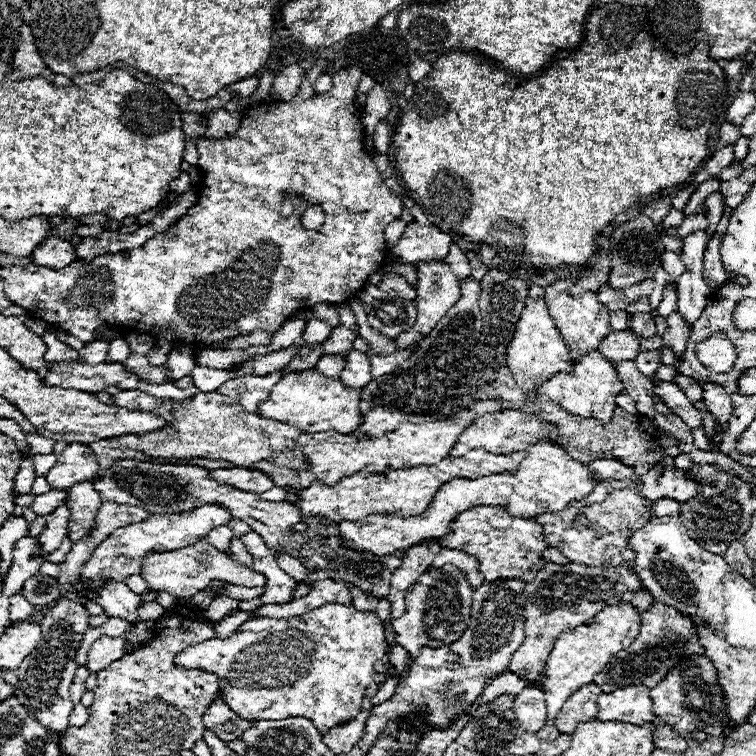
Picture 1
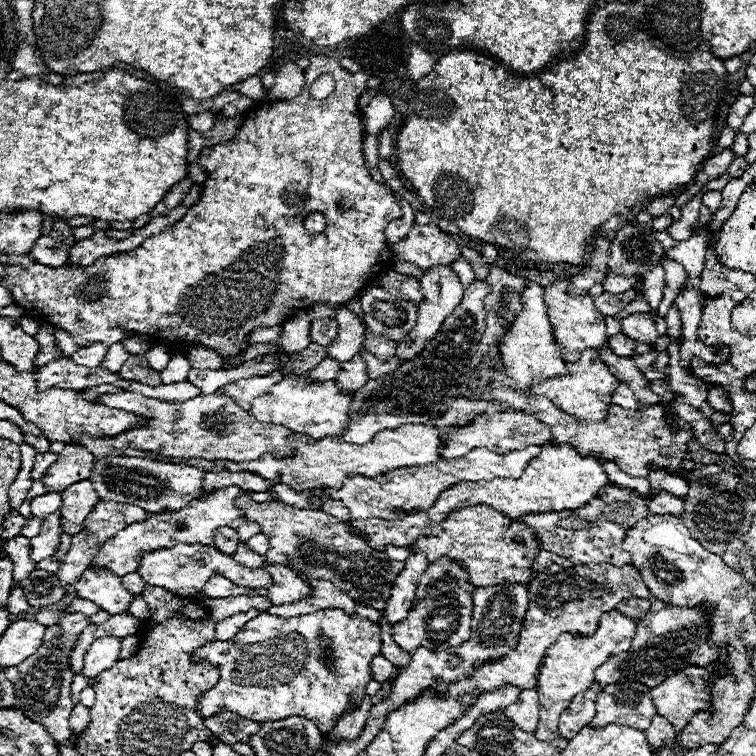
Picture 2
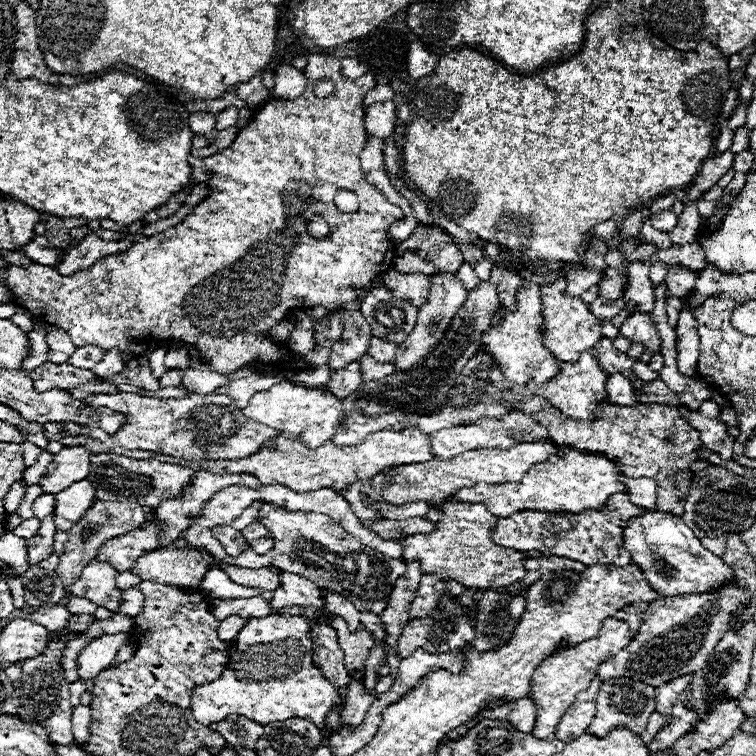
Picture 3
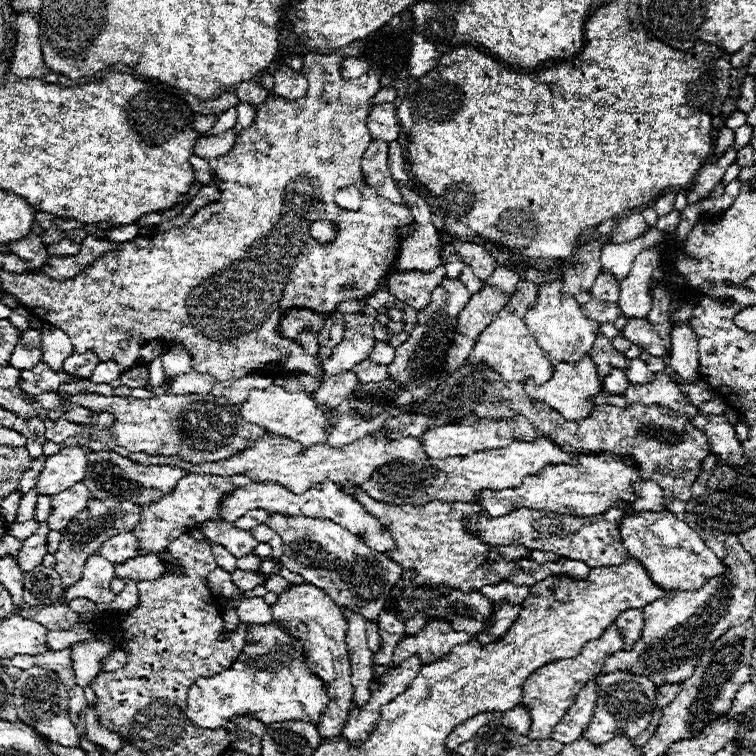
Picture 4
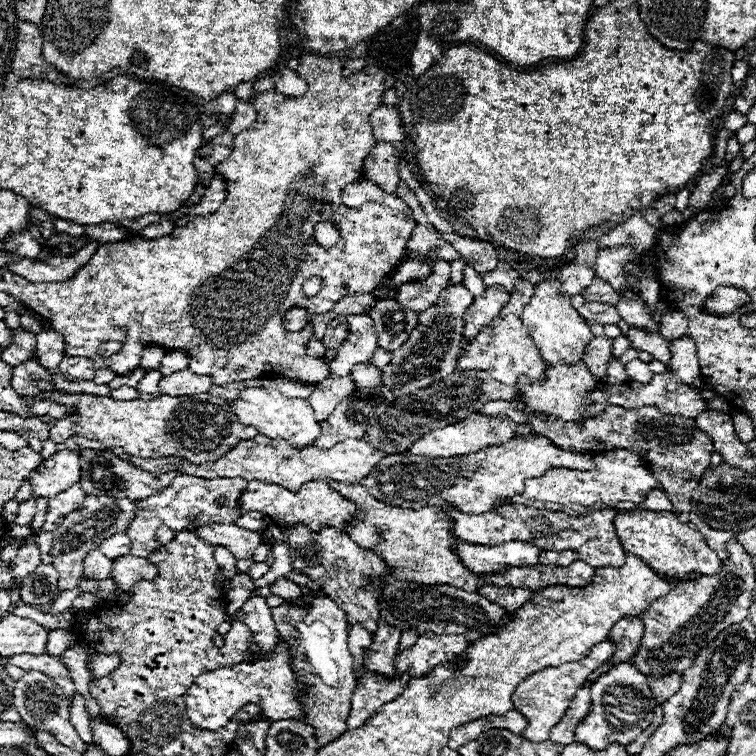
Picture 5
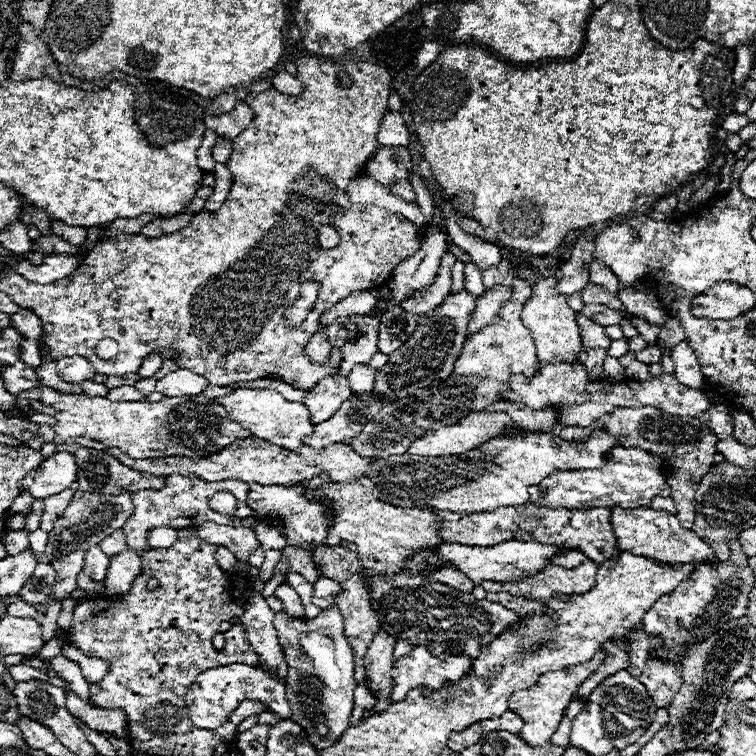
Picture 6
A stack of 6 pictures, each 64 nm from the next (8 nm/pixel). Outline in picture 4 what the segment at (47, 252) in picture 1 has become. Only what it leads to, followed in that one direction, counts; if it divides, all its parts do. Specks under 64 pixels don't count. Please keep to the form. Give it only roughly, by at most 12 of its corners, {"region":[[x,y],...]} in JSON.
{"region":[[40,236],[10,242],[8,250],[34,268],[48,260]]}

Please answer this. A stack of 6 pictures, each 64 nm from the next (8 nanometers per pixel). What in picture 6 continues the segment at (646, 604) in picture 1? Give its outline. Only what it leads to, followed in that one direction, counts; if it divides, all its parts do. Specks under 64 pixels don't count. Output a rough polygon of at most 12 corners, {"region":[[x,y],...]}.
{"region":[[622,640],[606,646],[604,664],[576,690],[574,698],[588,700],[594,688],[614,672],[628,668]]}

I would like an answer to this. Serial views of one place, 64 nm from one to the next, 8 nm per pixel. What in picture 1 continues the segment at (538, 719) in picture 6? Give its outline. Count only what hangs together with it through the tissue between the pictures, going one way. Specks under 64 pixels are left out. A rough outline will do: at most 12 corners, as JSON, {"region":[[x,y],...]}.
{"region":[[604,608],[562,632],[542,680],[548,720],[536,738],[560,736],[556,714],[612,652],[634,642],[640,614]]}

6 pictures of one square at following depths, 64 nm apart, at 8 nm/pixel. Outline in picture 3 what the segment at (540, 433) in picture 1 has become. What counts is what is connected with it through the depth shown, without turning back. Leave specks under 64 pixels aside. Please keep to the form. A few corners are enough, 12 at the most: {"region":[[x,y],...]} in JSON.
{"region":[[522,412],[430,434],[434,458],[546,440]]}

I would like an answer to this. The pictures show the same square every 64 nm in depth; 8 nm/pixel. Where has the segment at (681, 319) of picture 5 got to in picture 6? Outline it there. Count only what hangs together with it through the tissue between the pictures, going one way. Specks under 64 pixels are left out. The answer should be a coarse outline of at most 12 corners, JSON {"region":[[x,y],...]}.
{"region":[[668,318],[658,338],[666,348],[686,340],[684,328],[676,318]]}

